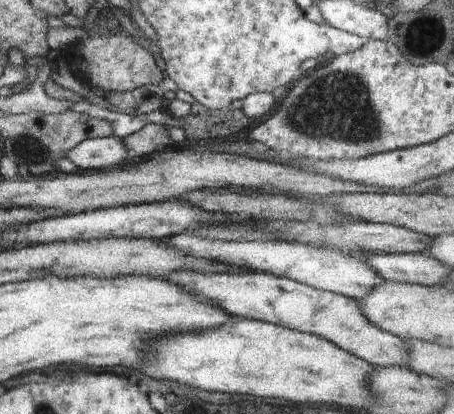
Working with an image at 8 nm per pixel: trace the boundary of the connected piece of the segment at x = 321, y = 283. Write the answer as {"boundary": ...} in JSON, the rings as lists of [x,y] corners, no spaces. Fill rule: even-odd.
{"boundary":[[[180,233],[169,237],[167,244],[184,255],[222,262],[240,269],[269,273],[276,277],[285,277],[313,288],[330,291],[354,300],[362,300],[370,290],[384,284],[385,279],[376,274],[363,259],[355,254],[340,252],[332,249],[322,249],[294,243],[293,241],[267,240],[234,240],[226,241],[209,237],[200,237],[195,233]]]}

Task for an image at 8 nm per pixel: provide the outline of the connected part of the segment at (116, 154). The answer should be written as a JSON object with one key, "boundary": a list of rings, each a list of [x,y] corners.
{"boundary":[[[113,135],[84,140],[72,148],[66,157],[81,171],[87,172],[102,172],[127,164],[126,148],[121,140]]]}

